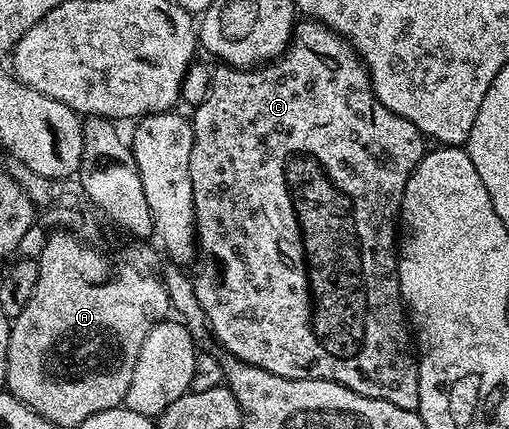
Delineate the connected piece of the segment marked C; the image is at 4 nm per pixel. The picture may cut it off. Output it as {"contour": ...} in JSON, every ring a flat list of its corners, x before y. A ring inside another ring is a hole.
{"contour":[[302,19,295,24,292,44,281,57,275,57,273,61,257,67,218,67,214,78,210,81,210,90,206,98,198,105,198,110,192,116,194,127,194,142,190,152,190,174,192,175,192,195,194,196,194,232,196,234,196,253,198,265,198,278,194,281,192,296,200,299,200,307,204,307,206,321,210,325,213,340,219,341,226,348,225,352,231,357,240,359,252,367,260,367,264,371,272,371,272,375,280,375,284,379,316,379,317,381,331,381,340,383,352,391,356,391,365,397,372,399,384,399,384,403,392,403,395,407,417,410,420,403,420,379,418,378,418,359,415,346,412,344,412,329,408,324,408,314,402,304,402,292,398,286,398,250,396,248,396,222,400,217,402,196,404,187,412,175,412,171,420,163,420,159,428,151,427,138,408,119,388,111,380,99,376,99,374,88,370,85,370,73,362,63,358,52,350,46,346,38,336,31,328,28,323,21]]}

